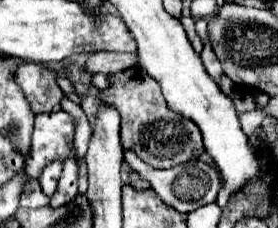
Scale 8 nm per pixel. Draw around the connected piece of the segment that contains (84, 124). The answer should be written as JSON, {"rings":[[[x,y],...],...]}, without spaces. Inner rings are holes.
{"rings":[[[69,99],[61,101],[61,109],[67,111],[69,115],[73,115],[73,119],[77,123],[77,127],[75,127],[75,157],[81,161],[85,157],[85,153],[87,153],[87,145],[89,145],[89,139],[91,139],[89,121],[87,121],[83,109],[77,103],[69,101]]]}

